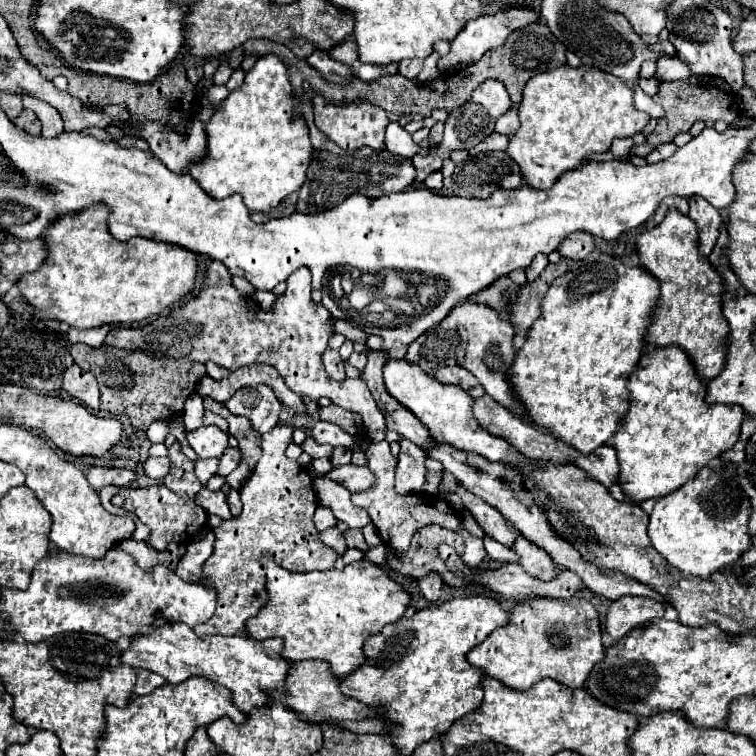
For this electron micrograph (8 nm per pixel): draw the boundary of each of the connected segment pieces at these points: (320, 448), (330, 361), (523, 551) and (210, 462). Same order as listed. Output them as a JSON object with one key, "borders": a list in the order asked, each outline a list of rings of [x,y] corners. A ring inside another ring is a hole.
{"borders":[[[[303,441],[303,443],[301,443],[301,449],[303,449],[305,453],[309,453],[313,459],[315,459],[315,457],[329,457],[329,455],[333,453],[333,447],[329,447],[329,445],[319,445],[317,441]]],[[[326,349],[325,355],[322,356],[322,362],[325,371],[327,371],[327,375],[329,375],[331,379],[343,381],[343,379],[341,379],[341,371],[343,371],[343,359],[339,357],[339,353],[337,353],[337,351],[333,351],[333,349]]],[[[519,537],[519,539],[517,539],[515,549],[517,549],[519,557],[521,557],[519,565],[521,565],[525,571],[529,571],[533,577],[539,577],[539,579],[543,579],[543,581],[555,579],[557,567],[553,565],[551,557],[549,557],[543,549],[539,549],[537,545],[529,543],[525,537]]],[[[199,459],[197,465],[195,465],[195,473],[197,473],[197,479],[199,479],[201,483],[205,483],[209,477],[213,477],[215,471],[217,471],[217,463],[215,463],[215,459],[207,459],[207,461]]]]}

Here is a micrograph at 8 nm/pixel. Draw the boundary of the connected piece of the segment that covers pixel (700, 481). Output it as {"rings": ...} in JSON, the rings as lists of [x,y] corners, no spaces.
{"rings":[[[703,467],[695,479],[687,481],[677,491],[657,499],[651,515],[647,535],[651,545],[679,571],[687,575],[709,577],[733,559],[739,559],[743,551],[751,547],[747,531],[751,503],[735,479],[727,479],[721,473]]]}

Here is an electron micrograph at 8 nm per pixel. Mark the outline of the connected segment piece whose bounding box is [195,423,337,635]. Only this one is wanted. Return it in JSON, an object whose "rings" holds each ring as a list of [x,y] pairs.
{"rings":[[[277,423],[271,431],[261,435],[261,459],[257,461],[251,477],[243,483],[239,489],[243,513],[237,519],[223,521],[219,527],[213,529],[215,533],[215,545],[213,555],[205,561],[203,573],[205,573],[205,585],[213,587],[217,591],[217,609],[213,617],[201,625],[195,627],[197,635],[239,635],[245,631],[245,621],[265,605],[265,563],[277,563],[279,567],[293,571],[293,573],[307,573],[307,571],[325,571],[331,569],[337,561],[337,553],[331,547],[325,547],[319,539],[319,533],[313,525],[313,513],[317,509],[317,497],[313,491],[311,477],[307,469],[303,469],[297,461],[287,459],[285,449],[293,441],[293,425],[289,423]]]}

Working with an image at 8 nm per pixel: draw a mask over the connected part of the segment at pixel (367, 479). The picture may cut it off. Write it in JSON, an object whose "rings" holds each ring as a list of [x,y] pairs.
{"rings":[[[351,463],[341,465],[341,467],[333,467],[325,477],[341,483],[351,493],[365,491],[373,485],[373,473],[367,467],[357,467],[357,465],[351,465]]]}

